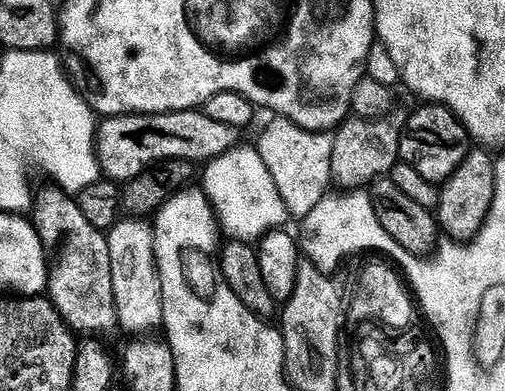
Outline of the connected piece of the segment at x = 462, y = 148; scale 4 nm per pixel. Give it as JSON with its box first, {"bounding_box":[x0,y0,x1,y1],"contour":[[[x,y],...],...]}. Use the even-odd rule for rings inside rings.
{"bounding_box":[398,105,468,185],"contour":[[[422,105],[422,108],[401,128],[398,137],[398,158],[407,163],[424,181],[441,185],[460,169],[468,154],[468,136],[462,122],[441,105]]]}

